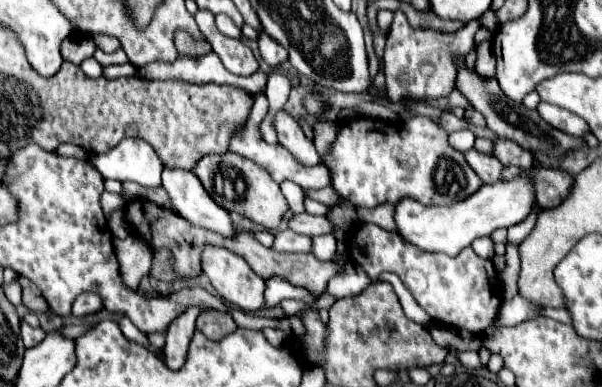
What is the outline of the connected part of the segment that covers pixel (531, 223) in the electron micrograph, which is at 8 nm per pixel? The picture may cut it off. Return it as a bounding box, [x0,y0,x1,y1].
[507,203,539,245]

